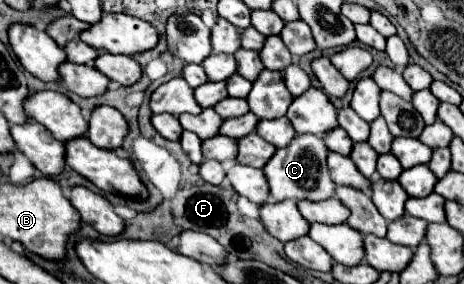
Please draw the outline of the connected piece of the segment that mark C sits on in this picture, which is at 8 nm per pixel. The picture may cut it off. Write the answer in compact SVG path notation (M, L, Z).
M299 134L293 138L293 144L275 152L273 160L263 168L273 202L283 200L311 200L321 202L335 196L335 184L331 184L329 168L327 168L327 154L329 148L325 146L323 138L315 134Z

